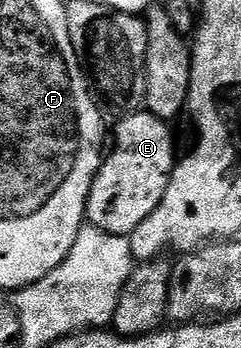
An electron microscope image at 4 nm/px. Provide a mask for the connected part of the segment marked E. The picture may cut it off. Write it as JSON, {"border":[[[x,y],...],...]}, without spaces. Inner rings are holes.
{"border":[[[137,111],[130,113],[119,118],[120,121],[116,125],[116,138],[111,138],[110,141],[110,152],[103,158],[100,173],[96,177],[96,182],[92,184],[92,190],[88,196],[88,211],[86,214],[87,220],[91,224],[97,225],[98,228],[104,233],[113,233],[119,237],[128,237],[129,235],[135,234],[138,223],[142,223],[149,217],[150,214],[158,207],[158,203],[162,203],[162,199],[166,195],[168,190],[168,184],[172,178],[172,172],[176,169],[176,163],[178,160],[178,154],[176,154],[176,145],[172,142],[172,133],[170,130],[169,122],[161,121],[159,117],[154,116],[152,113],[147,111]]]}

